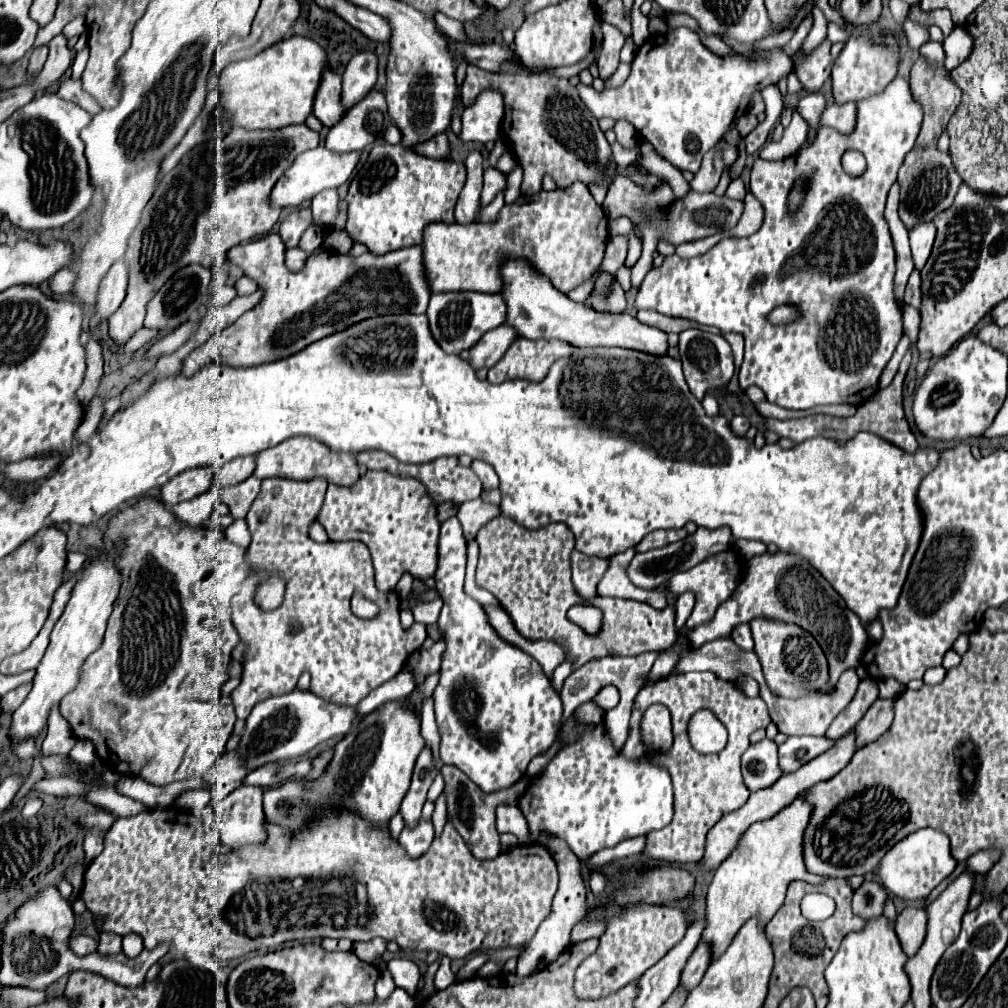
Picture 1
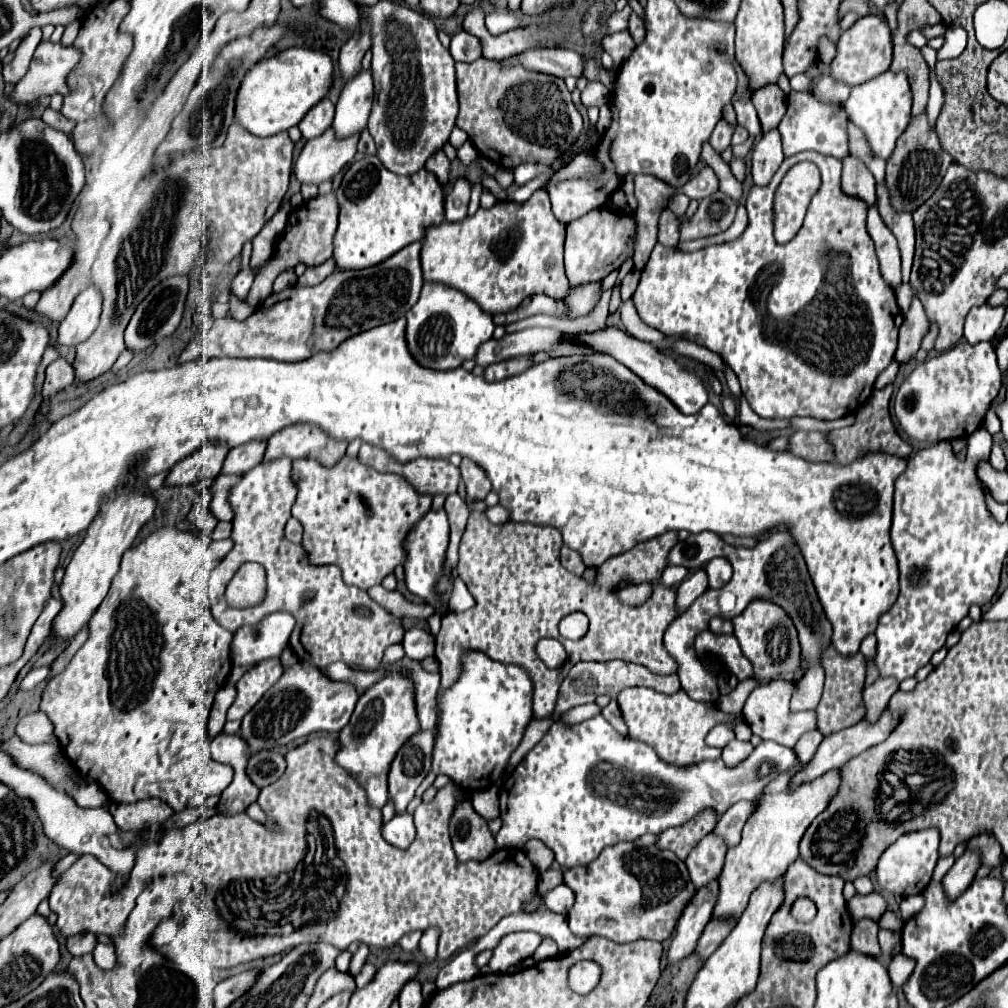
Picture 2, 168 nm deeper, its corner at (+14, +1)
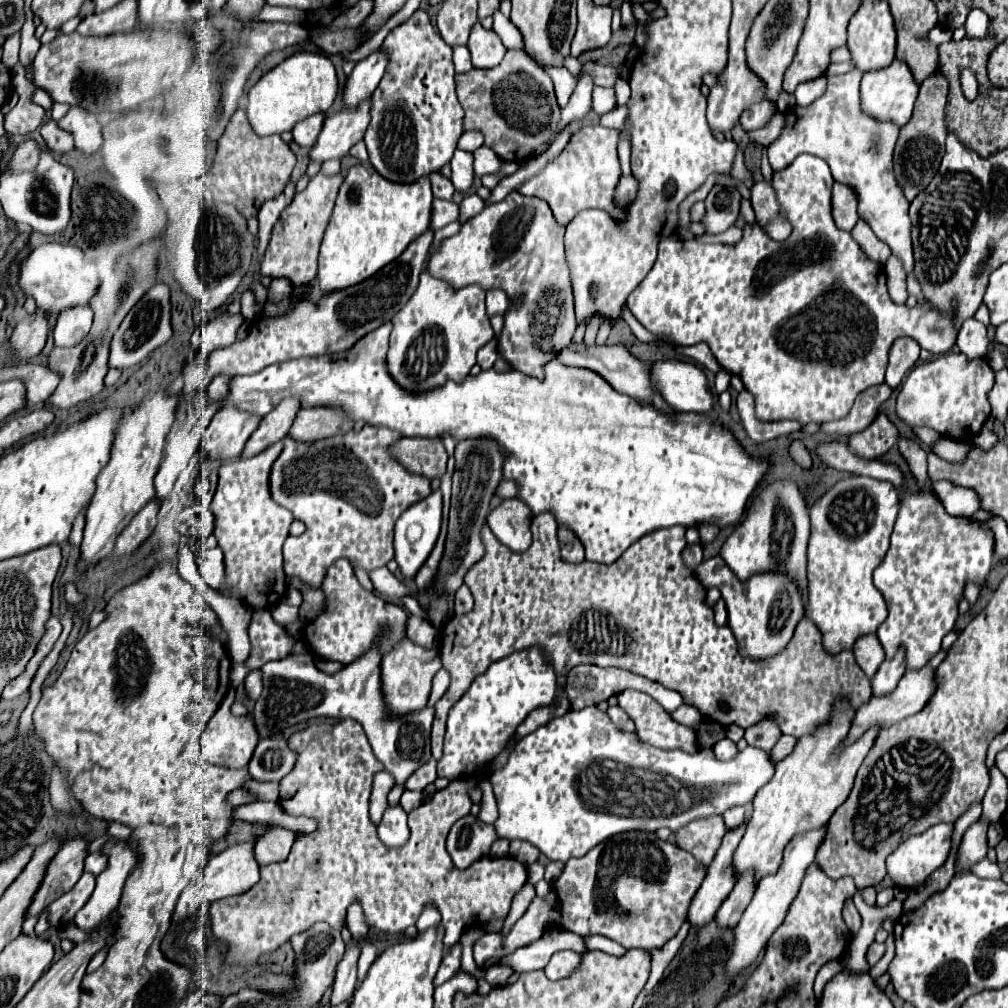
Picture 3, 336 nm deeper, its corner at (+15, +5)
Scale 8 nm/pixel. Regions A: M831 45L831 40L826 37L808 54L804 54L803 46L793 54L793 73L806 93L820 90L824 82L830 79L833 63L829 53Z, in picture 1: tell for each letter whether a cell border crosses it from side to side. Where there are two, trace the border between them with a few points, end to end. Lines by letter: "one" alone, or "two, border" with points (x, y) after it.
A: one

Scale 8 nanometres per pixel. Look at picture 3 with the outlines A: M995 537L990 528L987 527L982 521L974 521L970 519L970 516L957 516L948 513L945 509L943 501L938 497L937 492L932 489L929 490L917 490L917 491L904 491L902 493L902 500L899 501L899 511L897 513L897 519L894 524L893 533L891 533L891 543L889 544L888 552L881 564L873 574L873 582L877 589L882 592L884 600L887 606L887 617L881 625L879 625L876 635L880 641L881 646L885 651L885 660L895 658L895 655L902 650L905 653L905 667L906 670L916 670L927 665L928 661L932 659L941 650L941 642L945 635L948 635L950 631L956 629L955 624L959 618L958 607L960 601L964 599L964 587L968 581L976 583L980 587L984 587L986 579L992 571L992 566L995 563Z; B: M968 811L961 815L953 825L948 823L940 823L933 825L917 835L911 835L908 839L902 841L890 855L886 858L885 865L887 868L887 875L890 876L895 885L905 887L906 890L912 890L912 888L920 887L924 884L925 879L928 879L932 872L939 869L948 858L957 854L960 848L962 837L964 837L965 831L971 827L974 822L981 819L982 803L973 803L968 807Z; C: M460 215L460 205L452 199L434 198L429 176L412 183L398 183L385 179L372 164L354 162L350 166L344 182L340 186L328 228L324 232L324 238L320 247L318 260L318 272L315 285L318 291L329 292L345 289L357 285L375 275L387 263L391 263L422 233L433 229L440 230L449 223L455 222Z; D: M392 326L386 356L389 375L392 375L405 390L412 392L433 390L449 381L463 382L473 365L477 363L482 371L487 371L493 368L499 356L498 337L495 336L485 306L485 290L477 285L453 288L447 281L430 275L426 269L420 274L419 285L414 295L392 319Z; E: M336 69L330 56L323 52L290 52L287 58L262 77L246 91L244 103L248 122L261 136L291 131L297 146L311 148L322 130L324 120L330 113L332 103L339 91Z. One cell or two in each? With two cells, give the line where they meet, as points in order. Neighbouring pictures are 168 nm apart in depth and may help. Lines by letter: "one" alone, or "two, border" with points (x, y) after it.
A: one
B: two, border (953, 825), (950, 840), (949, 855)
C: two, border (435, 198), (431, 205), (431, 218), (429, 220), (431, 228)
D: two, border (495, 336), (476, 352), (476, 362)
E: two, border (327, 113), (321, 111), (310, 114), (300, 120), (291, 129), (292, 131)

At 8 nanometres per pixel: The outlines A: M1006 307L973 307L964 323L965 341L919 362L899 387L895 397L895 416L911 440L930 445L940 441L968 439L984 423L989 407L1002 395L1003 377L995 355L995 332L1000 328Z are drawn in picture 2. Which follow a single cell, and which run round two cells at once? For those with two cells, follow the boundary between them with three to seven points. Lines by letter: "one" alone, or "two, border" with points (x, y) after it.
A: two, border (965, 342), (970, 344), (981, 341), (992, 342)

